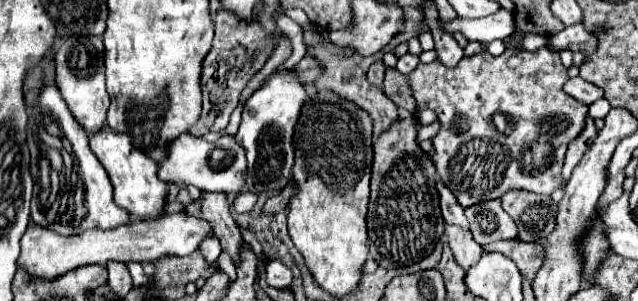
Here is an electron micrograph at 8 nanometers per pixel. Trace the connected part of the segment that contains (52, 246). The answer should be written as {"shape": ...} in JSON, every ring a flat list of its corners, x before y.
{"shape":[[174,213,174,215,164,215,162,219,154,219,154,223,144,223,144,221,132,221,126,225,120,225,116,229,90,229,84,231,80,235,72,235,72,237,64,237,58,235,46,227,32,227,24,233,22,237,22,253,18,257,18,269,26,271,28,275,36,277,36,279,44,279,44,281,52,281,58,279,60,275,78,269,82,265,90,265,90,263,108,263,108,261,152,261,156,263,162,257,182,257,182,255,190,255,194,253,200,243,212,235,212,223,208,223,206,219,194,215,194,213]]}

